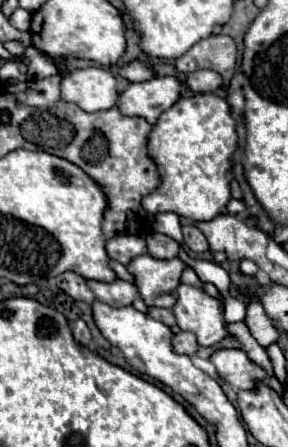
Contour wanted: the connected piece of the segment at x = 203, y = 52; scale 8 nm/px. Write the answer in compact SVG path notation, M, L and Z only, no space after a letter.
M224 34L208 36L198 44L194 44L184 56L180 56L176 60L176 68L178 72L194 72L200 68L216 70L222 76L224 88L226 88L234 74L236 54L238 50L230 36L224 36Z

